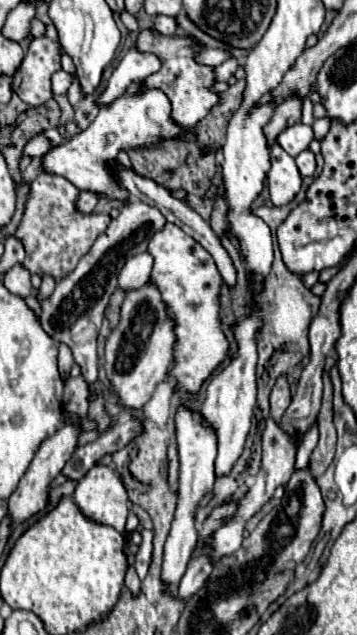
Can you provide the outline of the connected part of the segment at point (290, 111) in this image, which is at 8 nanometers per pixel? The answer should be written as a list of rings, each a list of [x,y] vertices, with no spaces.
[[[290,98],[276,106],[274,116],[270,118],[270,124],[266,124],[266,128],[264,128],[266,140],[270,140],[270,146],[276,142],[280,132],[284,132],[288,126],[294,126],[296,122],[300,122],[300,108],[302,108],[302,102],[298,98]]]

